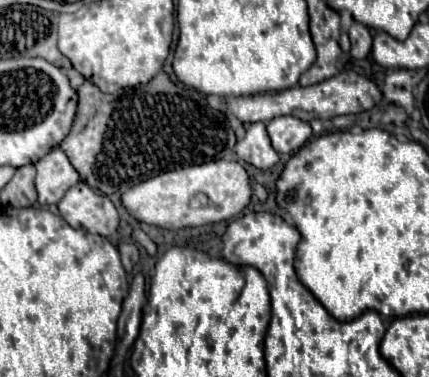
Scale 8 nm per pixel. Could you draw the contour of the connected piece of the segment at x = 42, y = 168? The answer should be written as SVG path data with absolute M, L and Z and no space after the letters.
M59 146L47 152L35 166L37 166L37 192L41 206L57 204L71 186L81 182L77 170L71 166L69 158L63 154Z

